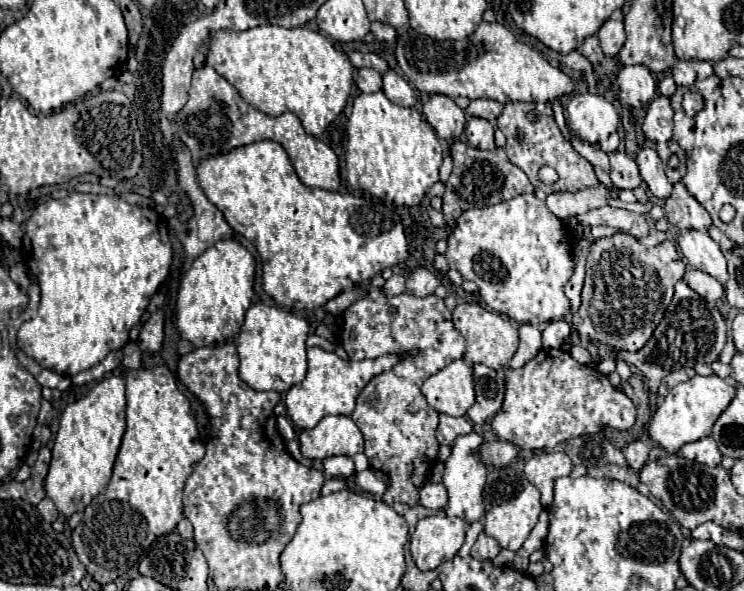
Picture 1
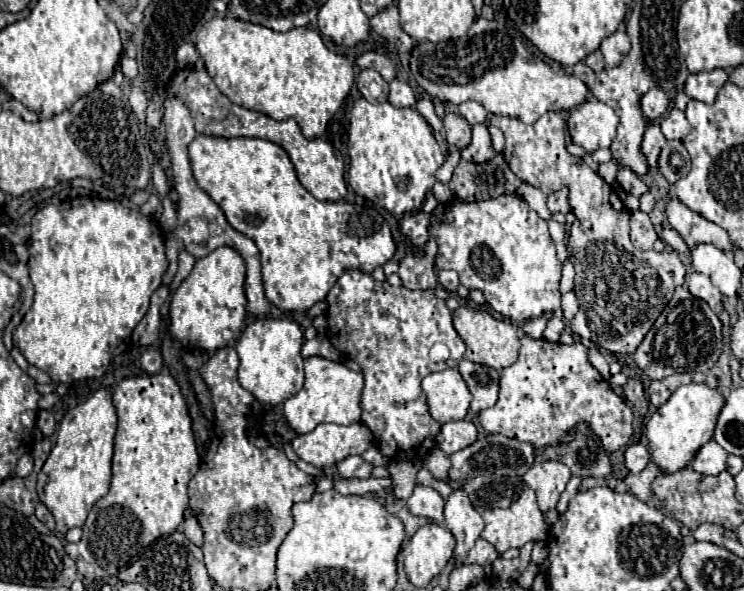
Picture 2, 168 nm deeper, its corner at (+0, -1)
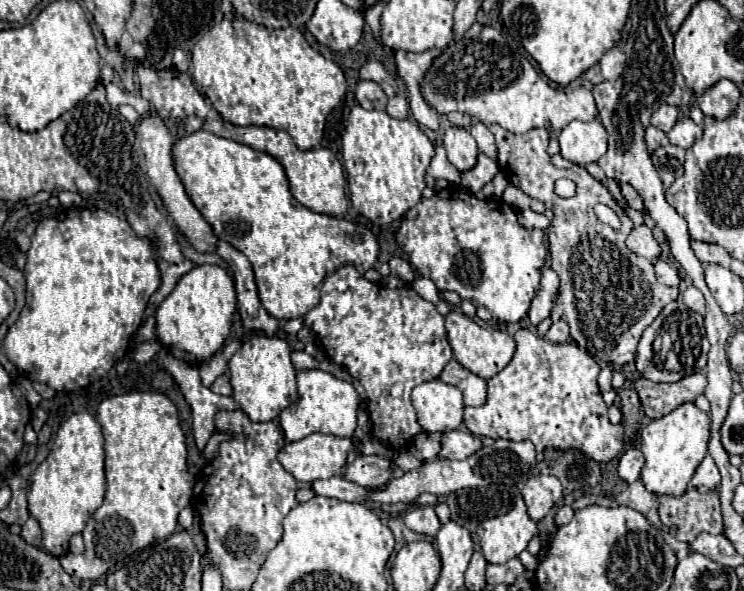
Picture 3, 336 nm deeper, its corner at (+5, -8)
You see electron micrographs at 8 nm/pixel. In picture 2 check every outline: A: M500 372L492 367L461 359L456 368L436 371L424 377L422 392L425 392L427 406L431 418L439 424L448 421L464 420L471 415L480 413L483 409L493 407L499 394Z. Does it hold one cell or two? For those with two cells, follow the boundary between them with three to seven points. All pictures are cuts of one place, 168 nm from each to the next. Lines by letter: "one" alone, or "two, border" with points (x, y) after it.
A: two, border (456, 368), (471, 396), (470, 412)

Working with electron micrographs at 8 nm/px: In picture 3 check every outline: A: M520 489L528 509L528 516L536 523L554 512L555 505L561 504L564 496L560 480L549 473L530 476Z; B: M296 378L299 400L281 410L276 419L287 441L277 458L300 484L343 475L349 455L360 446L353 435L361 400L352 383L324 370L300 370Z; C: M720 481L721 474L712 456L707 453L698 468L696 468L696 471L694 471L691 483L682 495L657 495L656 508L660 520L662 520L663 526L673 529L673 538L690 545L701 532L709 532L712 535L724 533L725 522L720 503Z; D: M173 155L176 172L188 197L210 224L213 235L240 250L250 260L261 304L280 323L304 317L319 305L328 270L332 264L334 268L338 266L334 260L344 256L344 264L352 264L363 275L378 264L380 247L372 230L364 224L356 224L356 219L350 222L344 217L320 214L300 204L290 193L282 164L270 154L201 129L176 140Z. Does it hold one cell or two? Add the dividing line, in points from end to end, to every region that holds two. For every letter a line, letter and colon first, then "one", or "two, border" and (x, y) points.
A: one
B: two, border (352, 437), (314, 431), (300, 439), (287, 443)
C: two, border (690, 484), (699, 491), (708, 491), (716, 486), (718, 487)
D: one

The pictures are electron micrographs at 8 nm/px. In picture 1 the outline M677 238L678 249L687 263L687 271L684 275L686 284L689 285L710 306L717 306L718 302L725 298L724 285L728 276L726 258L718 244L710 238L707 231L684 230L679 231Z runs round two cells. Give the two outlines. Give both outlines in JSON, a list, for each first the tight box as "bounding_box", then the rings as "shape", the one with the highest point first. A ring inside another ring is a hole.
[{"bounding_box":[678,229,728,285],"shape":[[[690,229],[679,231],[678,237],[678,249],[687,263],[687,268],[707,272],[725,285],[728,276],[726,258],[708,232]]]},{"bounding_box":[684,268,725,306],"shape":[[[687,268],[684,279],[686,284],[697,292],[701,298],[704,298],[710,306],[717,306],[718,302],[725,298],[724,285],[710,274],[707,274],[707,272]]]}]

